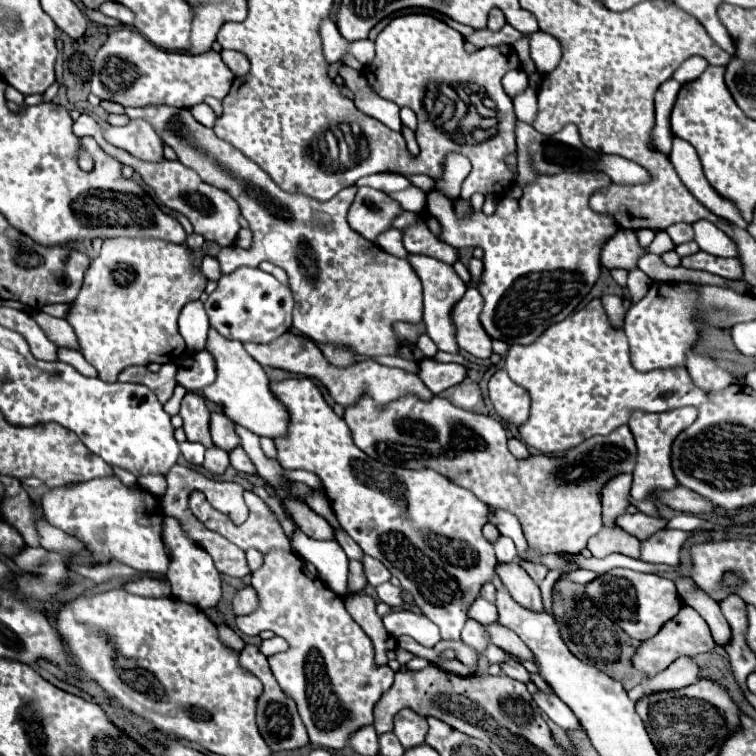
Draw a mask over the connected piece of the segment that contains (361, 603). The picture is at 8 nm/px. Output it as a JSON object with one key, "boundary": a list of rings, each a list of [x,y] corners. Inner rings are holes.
{"boundary":[[[354,593],[352,597],[344,599],[346,611],[350,613],[350,617],[368,633],[368,637],[374,643],[374,651],[376,651],[376,665],[388,665],[388,657],[386,653],[396,649],[396,639],[388,635],[388,631],[384,629],[382,617],[376,613],[376,601],[368,595],[362,593]]]}

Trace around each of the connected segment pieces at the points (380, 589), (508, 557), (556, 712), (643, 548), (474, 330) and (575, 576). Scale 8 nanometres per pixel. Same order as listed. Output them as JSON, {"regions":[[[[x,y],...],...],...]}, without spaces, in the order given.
{"regions":[[[[382,583],[376,587],[378,599],[388,603],[390,607],[402,607],[402,599],[400,599],[400,587],[394,587],[392,583]]],[[[498,537],[494,541],[494,551],[496,551],[496,557],[498,561],[504,559],[504,561],[512,561],[516,557],[516,547],[514,547],[514,541],[508,539],[508,537]]],[[[536,691],[532,695],[532,699],[562,729],[582,729],[580,723],[578,723],[578,719],[576,719],[576,715],[556,695],[544,693],[544,691]]],[[[660,529],[652,537],[644,539],[640,545],[640,557],[646,563],[664,563],[664,565],[678,565],[678,549],[682,543],[694,533],[674,531],[674,529]]],[[[468,289],[460,303],[454,307],[452,317],[456,321],[456,341],[460,349],[468,351],[474,357],[488,359],[492,355],[492,339],[480,325],[480,311],[484,299],[478,289]]],[[[577,569],[575,571],[564,573],[563,577],[566,577],[575,583],[586,585],[597,578],[598,574],[586,569]]]]}

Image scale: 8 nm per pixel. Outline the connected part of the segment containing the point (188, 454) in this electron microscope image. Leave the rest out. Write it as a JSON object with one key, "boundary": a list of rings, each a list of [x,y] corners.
{"boundary":[[[184,441],[180,443],[180,453],[184,455],[184,459],[190,463],[190,465],[202,465],[204,463],[204,447],[200,447],[200,443],[190,443],[190,441]]]}

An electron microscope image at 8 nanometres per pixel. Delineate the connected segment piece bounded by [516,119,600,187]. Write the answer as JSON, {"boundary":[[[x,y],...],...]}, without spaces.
{"boundary":[[[516,119],[516,143],[518,143],[518,187],[524,187],[526,183],[534,181],[540,175],[552,175],[560,171],[584,171],[592,165],[594,157],[600,157],[598,153],[590,151],[582,145],[578,129],[574,125],[566,125],[556,135],[542,135],[532,125]]]}

